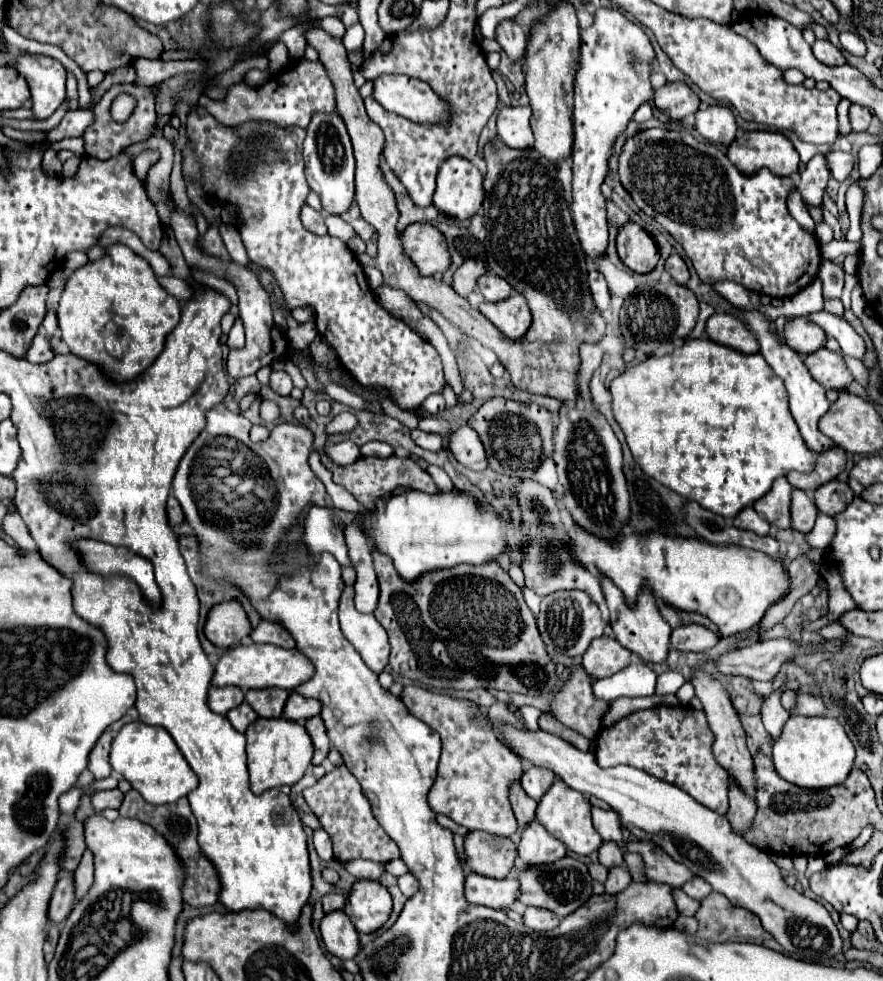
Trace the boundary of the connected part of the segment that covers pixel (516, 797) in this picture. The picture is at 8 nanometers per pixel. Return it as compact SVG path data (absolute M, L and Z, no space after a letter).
M513 782L509 786L509 802L511 802L511 808L515 812L515 818L519 822L519 830L525 828L525 824L529 824L531 820L535 820L537 802L523 792L523 788L521 788L519 782Z

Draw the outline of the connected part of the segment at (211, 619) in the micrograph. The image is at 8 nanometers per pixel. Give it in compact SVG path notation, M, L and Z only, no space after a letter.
M231 600L231 602L215 604L209 610L203 632L215 646L229 648L229 646L237 646L245 636L249 636L251 624L241 604Z

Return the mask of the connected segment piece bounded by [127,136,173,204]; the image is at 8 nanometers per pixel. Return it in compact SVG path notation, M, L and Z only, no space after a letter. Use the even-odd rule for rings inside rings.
M153 136L153 138L149 138L149 142L129 146L127 152L139 154L145 148L157 148L161 152L161 160L147 172L145 192L153 204L169 202L173 198L171 188L169 188L169 174L171 174L171 166L173 166L173 144L161 136Z

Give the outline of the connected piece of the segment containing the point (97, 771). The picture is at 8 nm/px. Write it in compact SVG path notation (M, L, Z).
M103 734L91 756L89 756L89 770L93 772L95 780L101 780L101 778L107 778L111 774L111 764L109 764L109 750L111 750L111 734Z

